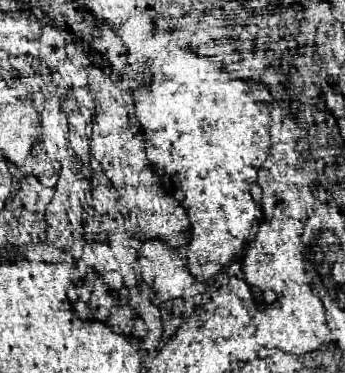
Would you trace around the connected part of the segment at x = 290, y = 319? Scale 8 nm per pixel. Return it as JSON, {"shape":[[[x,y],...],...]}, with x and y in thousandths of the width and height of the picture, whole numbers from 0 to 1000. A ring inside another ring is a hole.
{"shape":[[[846,761],[806,810],[736,826],[736,885],[759,928],[829,938],[841,949],[887,949],[951,906],[939,820],[893,761]]]}

